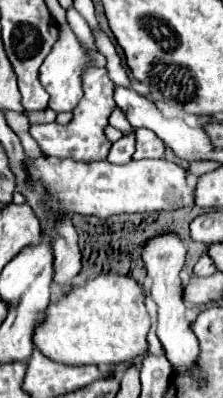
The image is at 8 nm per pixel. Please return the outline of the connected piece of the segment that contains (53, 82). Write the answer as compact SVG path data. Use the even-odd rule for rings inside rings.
M58 25L58 31L60 31L58 41L40 67L40 83L50 93L48 107L54 109L56 113L62 113L62 111L72 111L82 99L82 77L80 77L82 71L86 67L105 67L107 61L98 51L86 51L80 39L72 33L70 25Z

